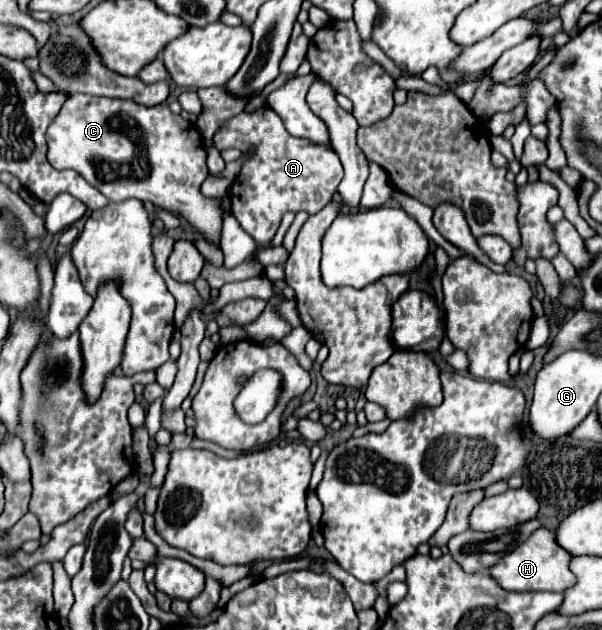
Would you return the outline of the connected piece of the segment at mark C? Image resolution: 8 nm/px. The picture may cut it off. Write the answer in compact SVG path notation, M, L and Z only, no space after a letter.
M74 93L68 95L64 107L48 127L46 141L48 141L48 163L54 169L78 171L92 187L96 187L110 201L120 203L124 199L134 197L140 201L150 201L158 209L182 215L192 227L196 227L204 235L204 239L210 245L220 247L222 203L220 199L210 199L200 193L200 185L208 177L206 151L202 139L194 129L194 125L190 125L180 115L172 115L166 103L156 107L144 107L132 101Z

